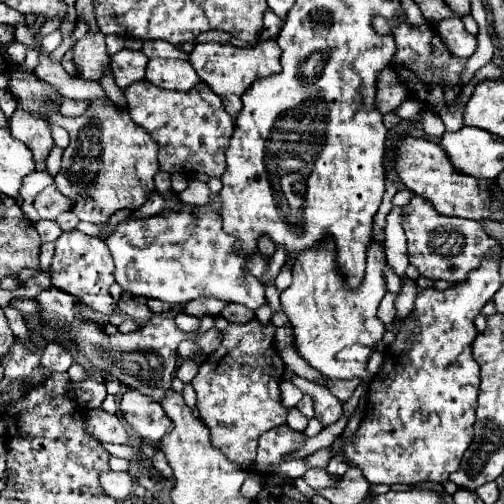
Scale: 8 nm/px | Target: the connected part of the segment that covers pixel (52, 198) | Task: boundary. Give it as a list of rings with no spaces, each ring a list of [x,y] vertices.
[[[46,186],[36,198],[34,198],[34,208],[38,210],[40,218],[44,220],[56,220],[62,212],[70,210],[68,208],[68,198],[64,198],[60,194],[60,190],[56,190],[56,186]]]

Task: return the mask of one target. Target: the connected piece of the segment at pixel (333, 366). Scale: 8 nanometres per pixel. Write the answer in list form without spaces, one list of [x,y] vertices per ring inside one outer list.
[[[332,240],[300,254],[300,262],[292,270],[292,286],[280,294],[282,308],[294,328],[294,344],[300,358],[326,378],[368,378],[368,358],[382,340],[386,326],[376,318],[380,300],[386,294],[384,284],[386,256],[378,242],[370,242],[366,276],[360,290],[346,290],[344,276],[336,272],[336,252]]]

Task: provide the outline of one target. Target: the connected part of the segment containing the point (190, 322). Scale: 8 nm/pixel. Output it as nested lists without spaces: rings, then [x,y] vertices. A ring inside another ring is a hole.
[[[178,314],[174,320],[180,326],[180,330],[184,330],[184,332],[196,332],[200,328],[200,318],[194,318],[188,314]]]

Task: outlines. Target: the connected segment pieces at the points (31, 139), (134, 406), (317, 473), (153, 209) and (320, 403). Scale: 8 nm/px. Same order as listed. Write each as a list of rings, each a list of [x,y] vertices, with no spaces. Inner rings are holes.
[[[20,108],[10,118],[10,134],[32,150],[34,162],[46,160],[46,156],[54,148],[54,140],[50,136],[50,124],[44,122],[42,118],[30,116]]]
[[[130,388],[122,396],[120,408],[122,408],[124,420],[142,438],[162,440],[162,436],[172,432],[172,428],[174,428],[172,420],[166,416],[164,408],[158,402],[152,402],[152,398],[144,398],[138,390]]]
[[[310,468],[306,474],[304,474],[304,480],[310,488],[326,488],[326,486],[332,486],[334,484],[334,478],[328,476],[328,472],[324,468]]]
[[[156,192],[156,196],[152,196],[152,200],[148,200],[140,210],[134,211],[131,218],[150,218],[162,210],[162,204],[164,204],[164,200]]]
[[[292,376],[290,382],[294,386],[298,386],[304,394],[312,394],[312,398],[316,398],[314,410],[316,410],[316,418],[322,422],[322,426],[330,426],[342,416],[342,402],[328,388],[316,384],[316,382],[308,382],[306,378],[300,378],[300,376]]]

